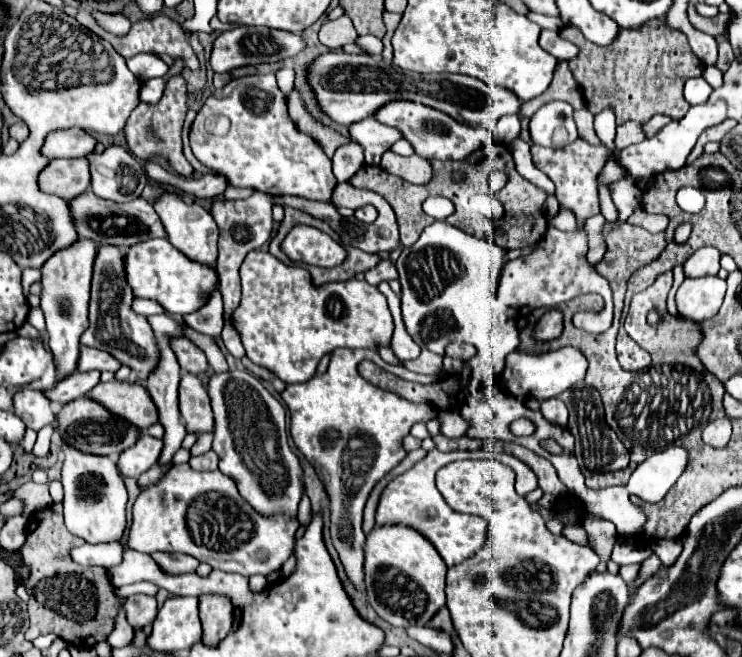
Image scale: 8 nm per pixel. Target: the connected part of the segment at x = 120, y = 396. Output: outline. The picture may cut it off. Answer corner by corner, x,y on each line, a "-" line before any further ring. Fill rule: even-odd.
107,382
97,384
91,392
85,394
87,398
99,402
111,414
123,418
133,428
143,432
151,424
157,422
157,410
151,398
147,398
145,386
125,384
125,382

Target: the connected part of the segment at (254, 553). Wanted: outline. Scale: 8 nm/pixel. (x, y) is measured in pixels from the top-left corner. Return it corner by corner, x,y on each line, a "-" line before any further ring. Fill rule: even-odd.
189,464
171,466
165,478
141,490
133,506
131,548
151,552
179,552
207,562
215,570
243,576
269,576
277,572
293,552
297,520
263,518
237,492
235,482
215,472
195,472

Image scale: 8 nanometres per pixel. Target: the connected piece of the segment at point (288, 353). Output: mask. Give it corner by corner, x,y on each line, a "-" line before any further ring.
251,250
241,264
243,298
235,310
237,328
247,356
271,370
285,384
307,382
319,360
335,348
389,346
394,322
387,298
365,280
327,282
313,286
307,270
285,266
265,250

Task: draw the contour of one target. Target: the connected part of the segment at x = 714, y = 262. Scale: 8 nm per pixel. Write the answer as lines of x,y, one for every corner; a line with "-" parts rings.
699,248
697,252
693,252
685,264
683,264
683,272
687,278
697,278
697,276
709,276
709,274
717,274
719,272
719,250
717,248

